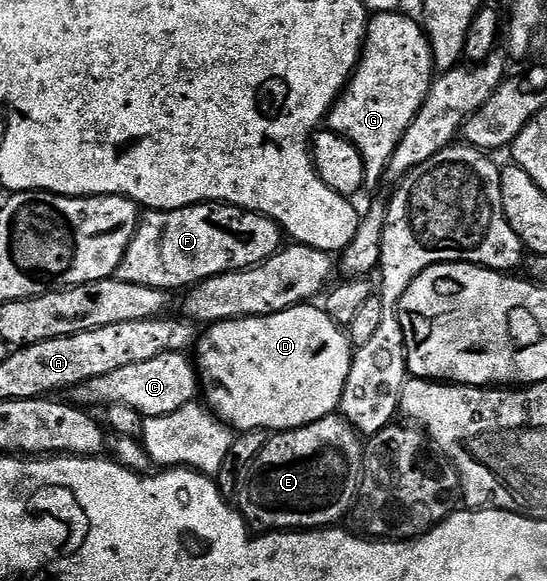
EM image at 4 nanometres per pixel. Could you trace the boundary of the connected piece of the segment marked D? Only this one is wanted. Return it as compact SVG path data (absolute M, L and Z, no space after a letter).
M304 303L273 315L217 321L210 326L193 349L193 361L197 366L202 396L207 396L207 408L232 429L245 433L254 429L296 429L332 416L339 408L341 391L345 391L345 379L349 379L353 346L344 326L337 324L326 308L319 306L318 309L317 306Z

